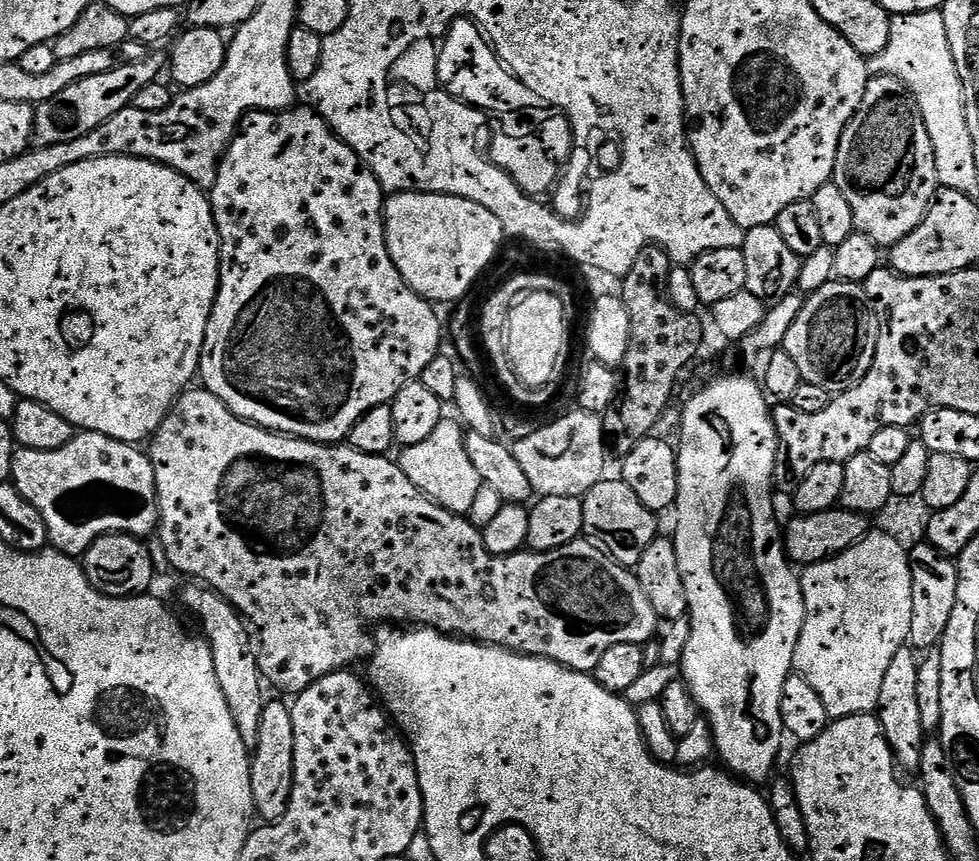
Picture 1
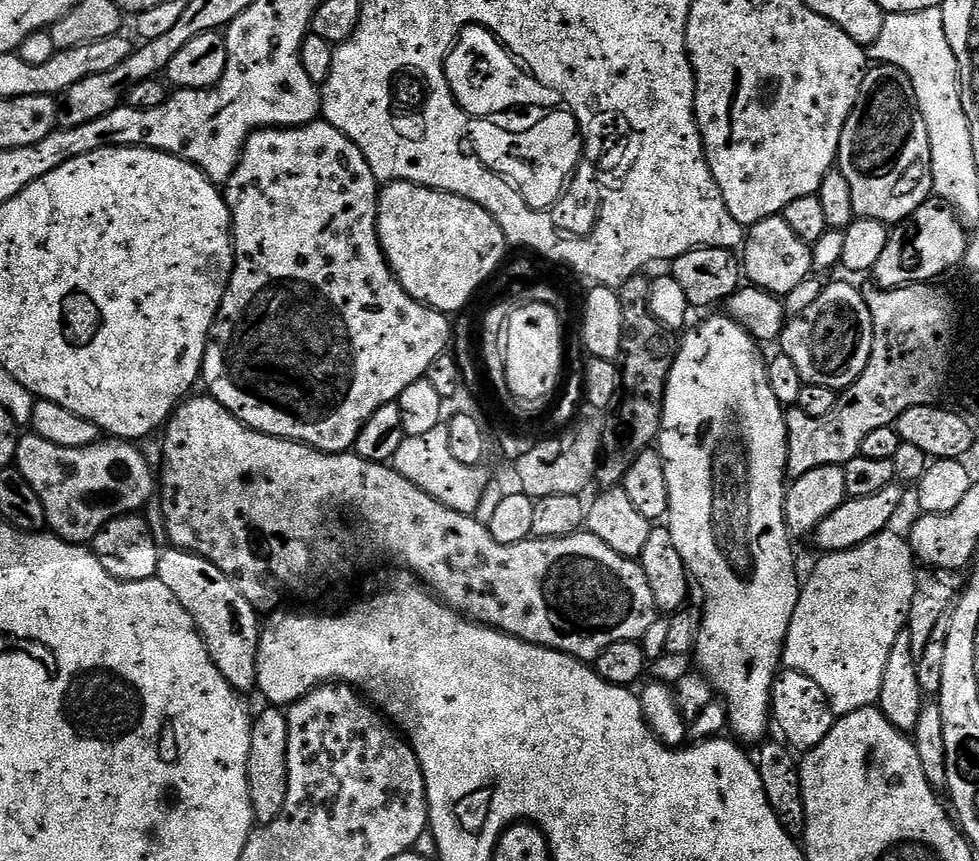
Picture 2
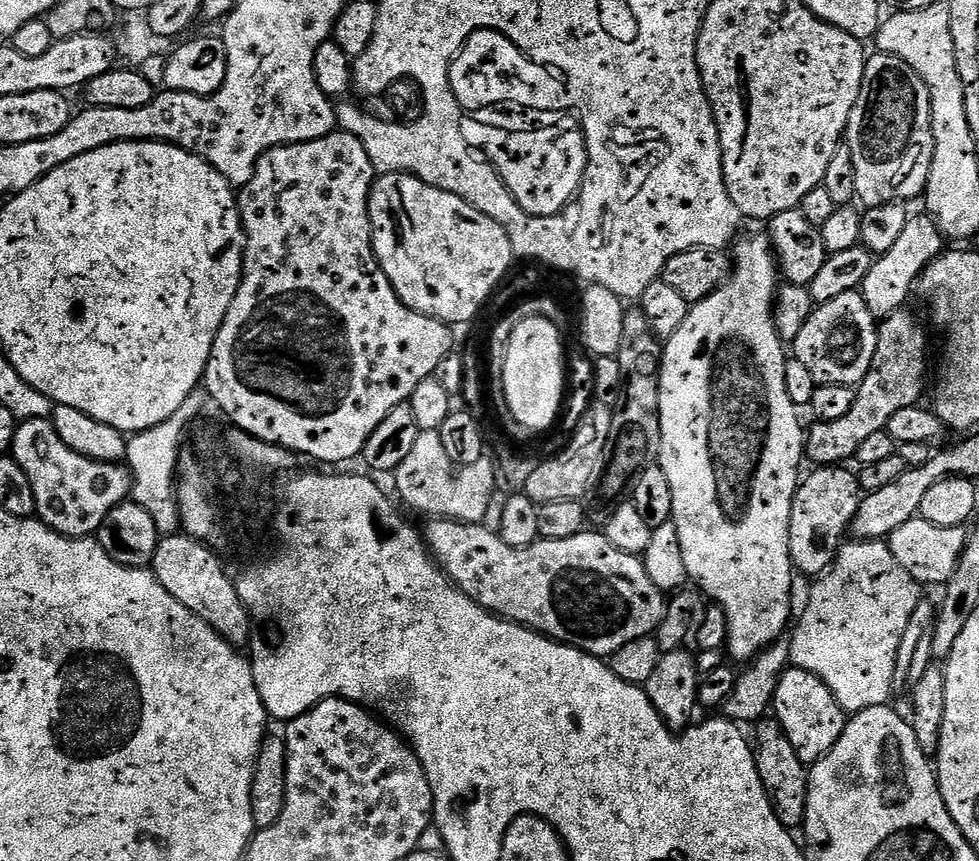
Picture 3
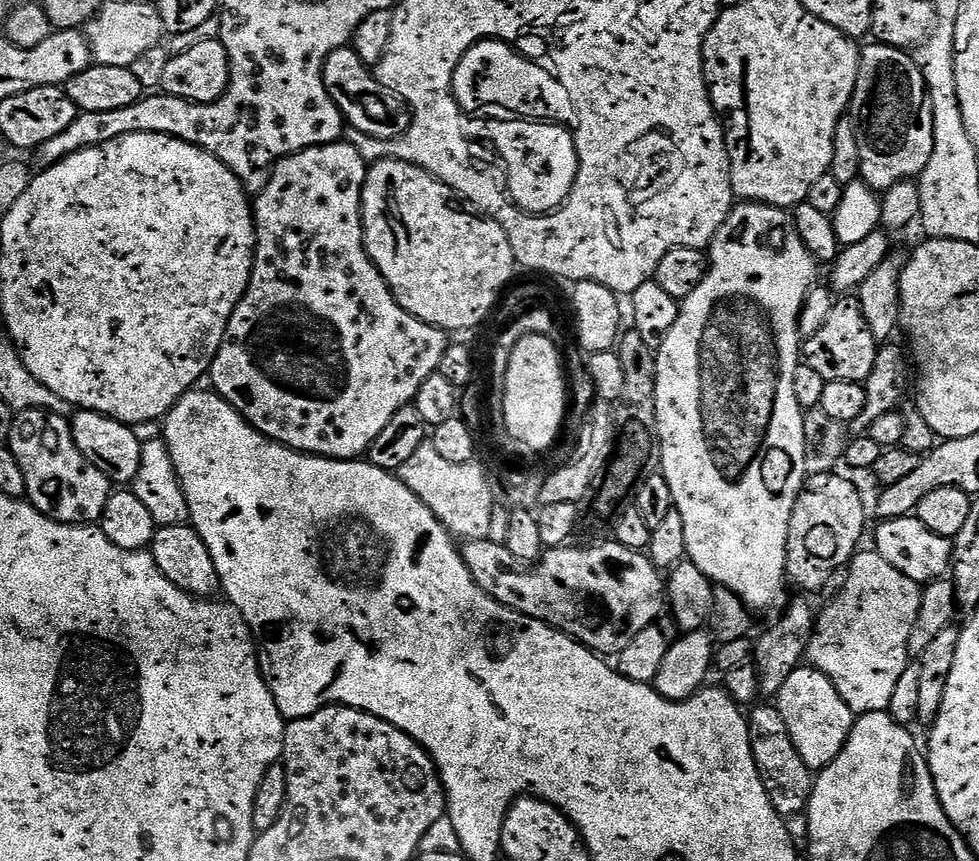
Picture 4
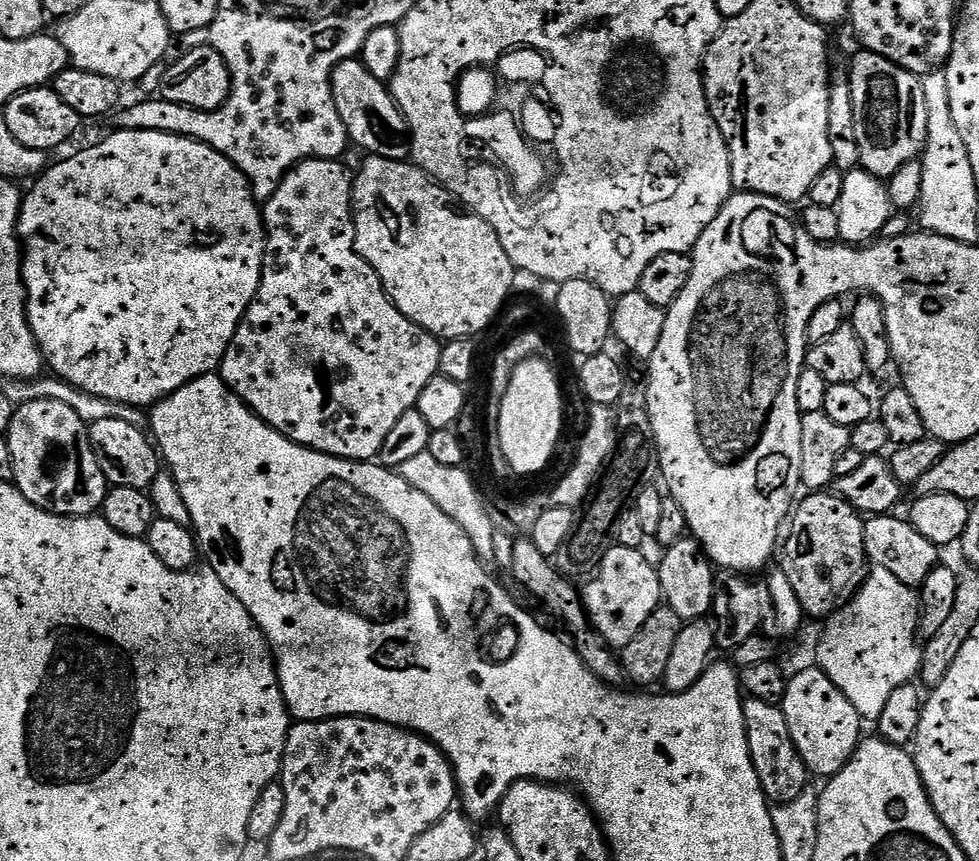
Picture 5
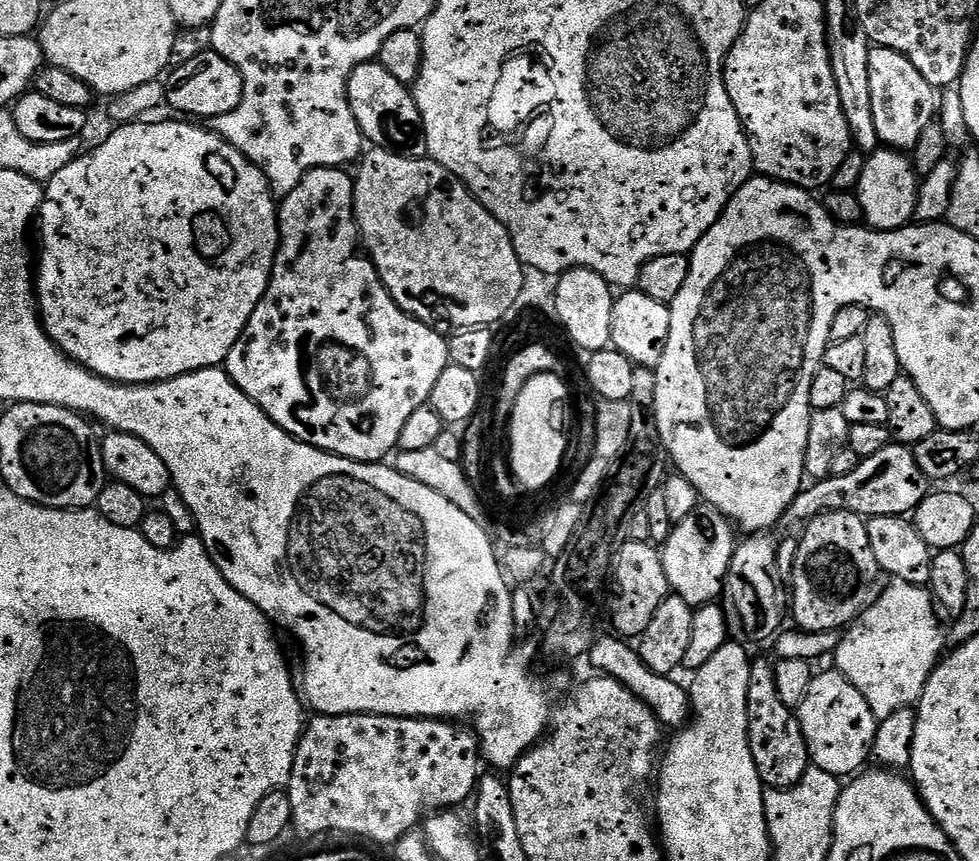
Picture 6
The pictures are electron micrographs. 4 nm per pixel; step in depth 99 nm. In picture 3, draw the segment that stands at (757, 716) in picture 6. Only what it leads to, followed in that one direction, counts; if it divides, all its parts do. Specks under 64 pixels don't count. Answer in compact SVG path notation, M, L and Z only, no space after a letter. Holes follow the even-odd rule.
M764 718L755 725L756 740L752 744L752 757L758 770L758 778L768 795L770 806L782 822L782 826L789 830L796 830L803 825L808 805L808 774L809 765L798 758L790 738L786 738L786 730L774 718Z

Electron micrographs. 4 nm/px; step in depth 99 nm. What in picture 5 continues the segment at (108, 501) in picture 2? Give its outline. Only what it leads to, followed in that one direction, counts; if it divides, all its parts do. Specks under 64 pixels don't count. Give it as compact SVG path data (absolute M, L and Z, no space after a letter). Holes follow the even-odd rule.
M56 400L26 401L17 407L6 435L14 464L12 480L16 489L34 506L59 516L95 516L103 509L110 485L102 474L102 466L98 466L98 458L94 458L88 425L70 405Z

